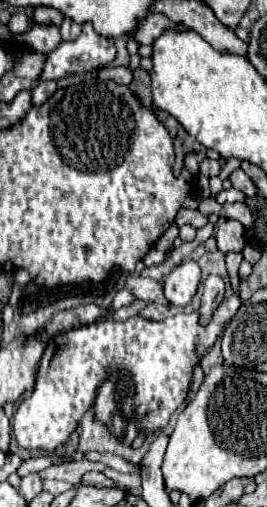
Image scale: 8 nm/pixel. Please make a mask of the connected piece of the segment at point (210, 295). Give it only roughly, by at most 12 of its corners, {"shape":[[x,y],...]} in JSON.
{"shape":[[209,275],[197,311],[201,325],[209,323],[223,301],[223,279]]}

